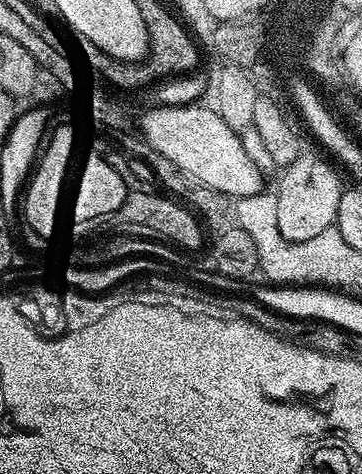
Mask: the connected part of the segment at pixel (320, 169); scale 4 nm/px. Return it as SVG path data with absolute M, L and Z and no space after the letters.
M307 150L287 166L282 174L276 195L277 220L278 230L288 242L309 240L320 232L332 229L345 189L345 182L342 182L338 172L325 159Z

